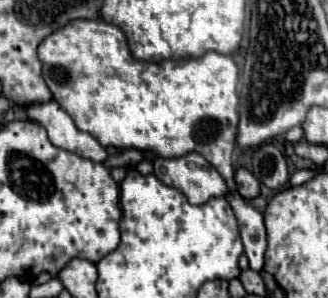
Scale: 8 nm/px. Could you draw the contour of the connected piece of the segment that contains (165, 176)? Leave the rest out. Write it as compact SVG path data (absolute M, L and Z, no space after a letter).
M188 153L176 159L156 157L154 175L162 183L180 189L192 205L226 195L226 181L200 153Z

